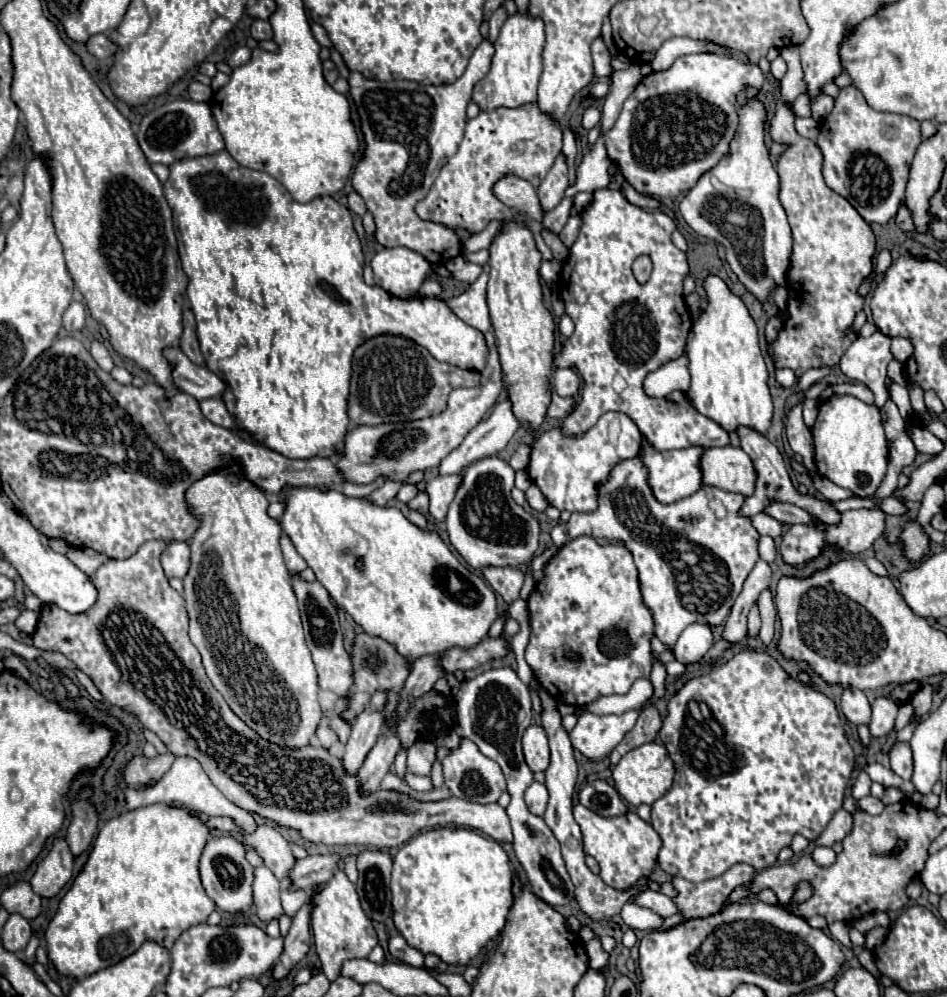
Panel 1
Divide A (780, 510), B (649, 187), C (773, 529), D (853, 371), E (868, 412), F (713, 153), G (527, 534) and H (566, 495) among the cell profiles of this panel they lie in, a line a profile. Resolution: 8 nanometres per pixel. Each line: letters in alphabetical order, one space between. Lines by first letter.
A
B F
C
D
E
G
H

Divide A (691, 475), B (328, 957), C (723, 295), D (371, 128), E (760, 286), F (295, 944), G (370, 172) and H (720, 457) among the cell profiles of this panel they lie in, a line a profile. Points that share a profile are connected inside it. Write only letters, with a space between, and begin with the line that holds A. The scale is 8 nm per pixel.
A
B
C
D G
E
F
H

